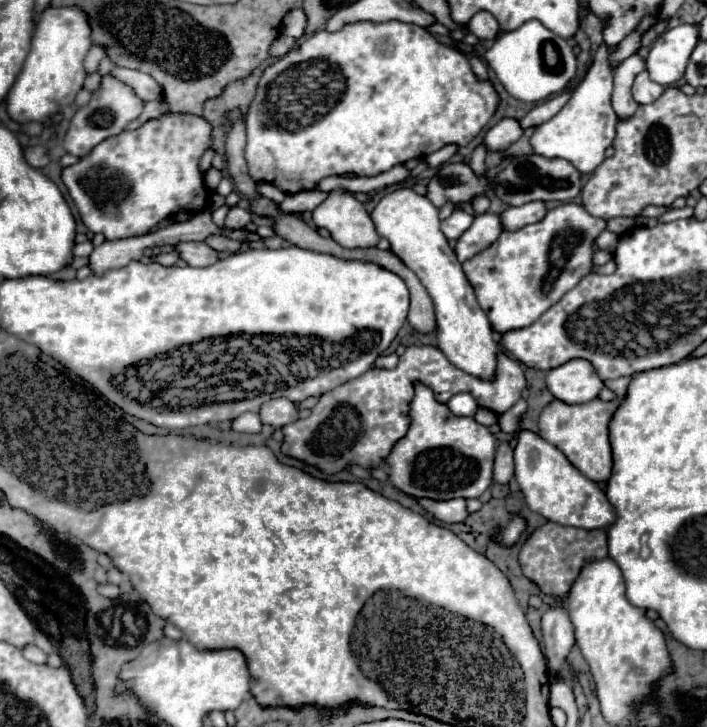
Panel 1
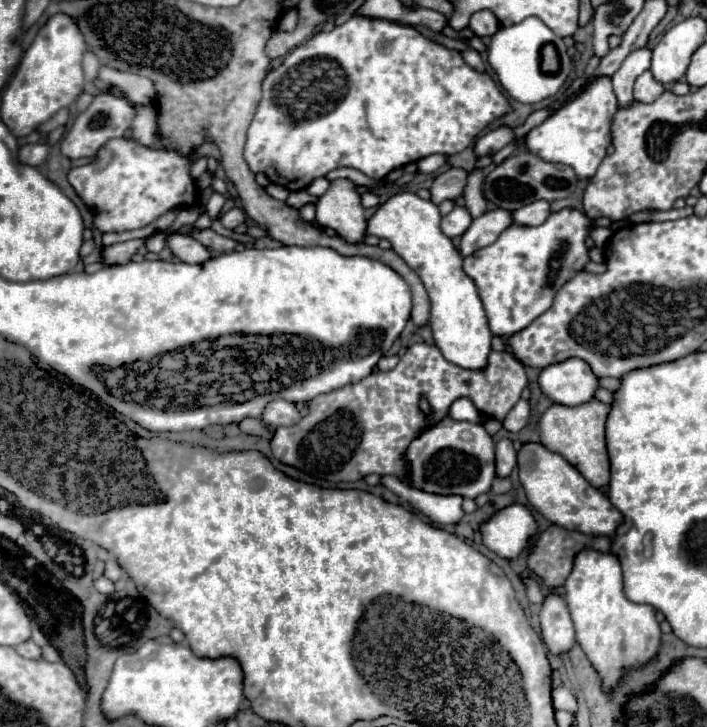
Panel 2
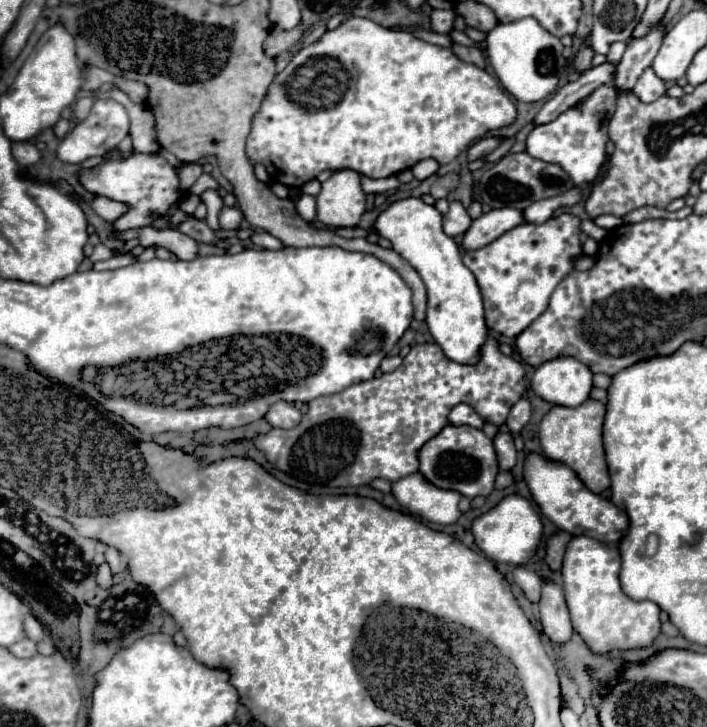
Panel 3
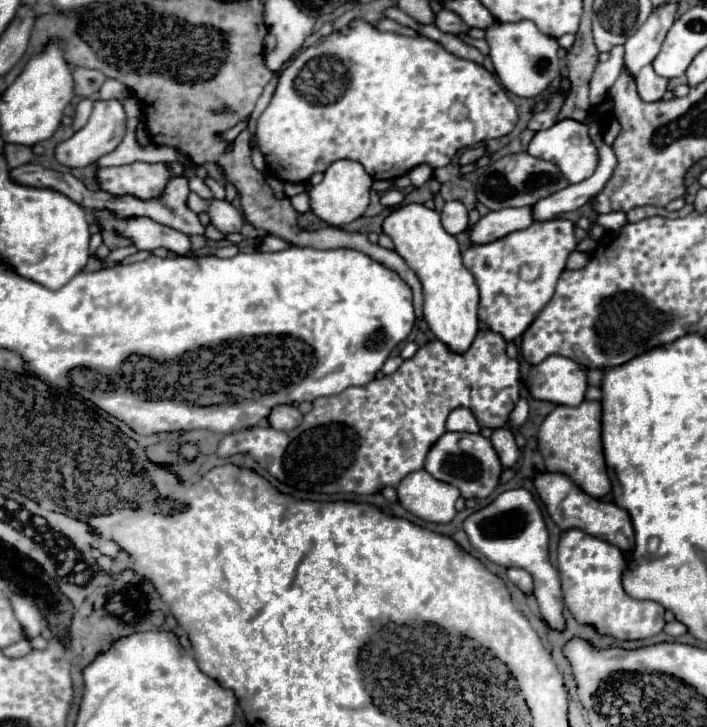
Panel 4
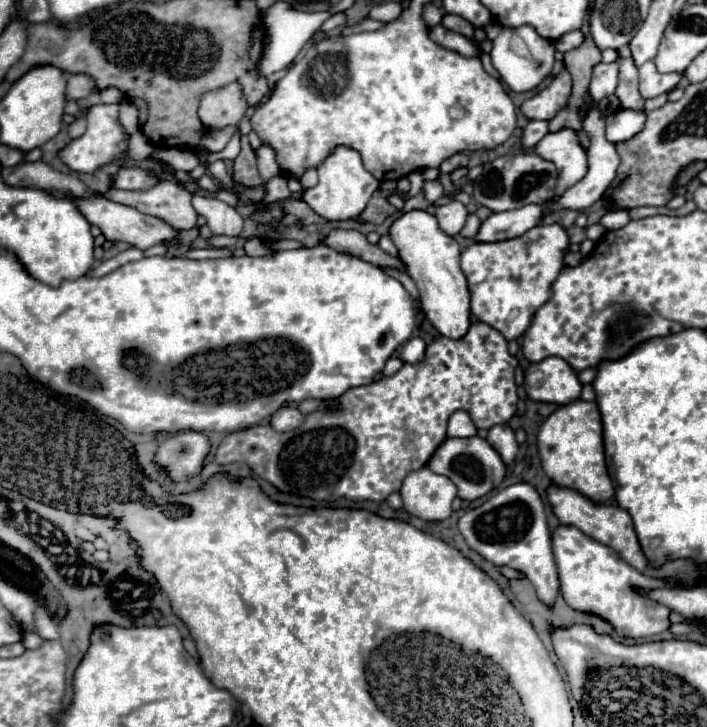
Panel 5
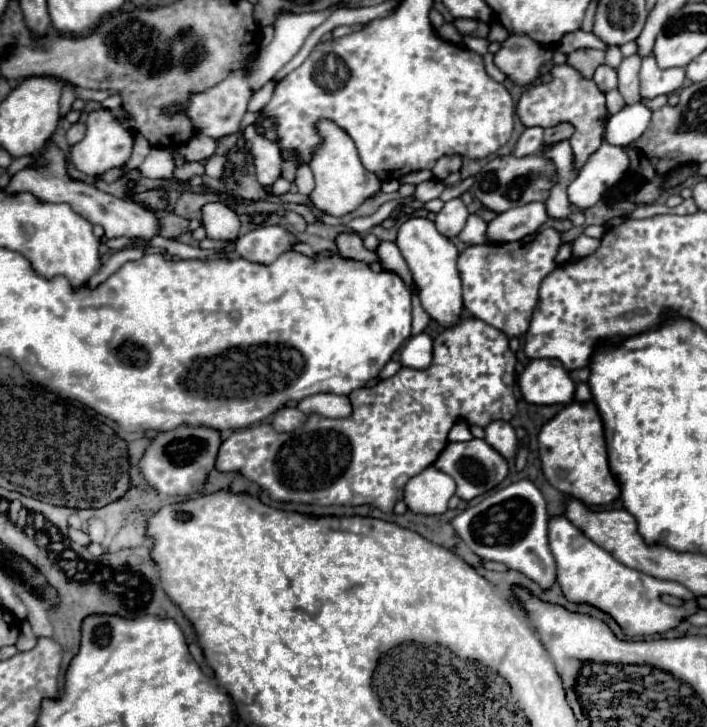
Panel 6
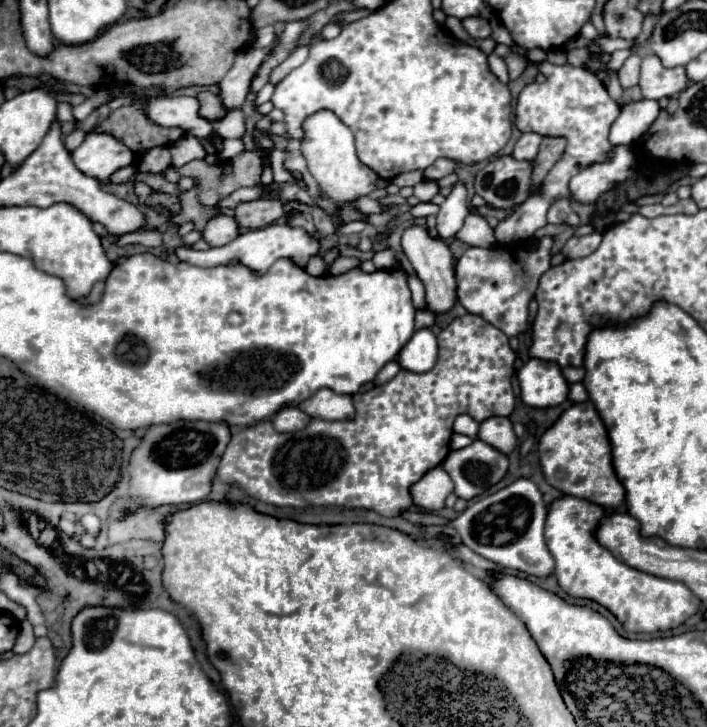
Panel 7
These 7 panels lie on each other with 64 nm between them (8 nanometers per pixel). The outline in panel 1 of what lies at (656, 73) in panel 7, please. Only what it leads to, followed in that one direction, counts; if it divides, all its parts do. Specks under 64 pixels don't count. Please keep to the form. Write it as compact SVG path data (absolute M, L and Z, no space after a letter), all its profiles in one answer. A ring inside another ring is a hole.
M640 72L634 80L634 86L632 86L632 96L638 104L652 104L654 100L660 98L660 94L664 92L664 86L656 84L654 80L650 80L648 72Z

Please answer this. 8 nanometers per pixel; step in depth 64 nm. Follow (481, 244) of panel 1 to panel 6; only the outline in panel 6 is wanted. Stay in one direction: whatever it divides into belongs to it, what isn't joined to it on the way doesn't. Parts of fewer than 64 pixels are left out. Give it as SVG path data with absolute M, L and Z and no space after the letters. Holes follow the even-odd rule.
M528 202L520 208L498 214L488 224L488 236L492 242L516 242L536 234L546 220L548 216L544 202Z

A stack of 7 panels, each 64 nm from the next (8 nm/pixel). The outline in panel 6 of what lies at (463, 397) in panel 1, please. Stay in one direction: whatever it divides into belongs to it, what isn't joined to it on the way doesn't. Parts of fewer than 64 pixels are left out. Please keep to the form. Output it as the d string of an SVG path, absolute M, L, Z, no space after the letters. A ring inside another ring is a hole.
M464 420L456 422L454 428L452 428L452 432L448 434L448 440L450 442L468 442L468 440L472 440L472 434L468 430L468 424Z

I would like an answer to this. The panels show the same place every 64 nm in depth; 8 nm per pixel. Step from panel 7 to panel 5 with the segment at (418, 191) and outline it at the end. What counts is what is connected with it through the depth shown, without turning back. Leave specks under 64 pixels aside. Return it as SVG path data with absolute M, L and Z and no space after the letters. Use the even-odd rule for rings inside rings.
M434 180L434 182L424 182L422 192L424 192L428 202L436 202L444 194L444 188L442 188L442 184L438 180Z

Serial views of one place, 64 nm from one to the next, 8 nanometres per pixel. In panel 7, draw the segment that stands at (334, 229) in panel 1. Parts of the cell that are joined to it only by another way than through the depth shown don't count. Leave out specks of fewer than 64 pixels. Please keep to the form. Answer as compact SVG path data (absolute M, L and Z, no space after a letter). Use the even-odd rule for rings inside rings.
M318 110L310 114L302 122L304 138L300 140L302 156L308 162L310 174L316 178L320 188L340 206L346 206L350 200L370 194L376 188L376 172L372 172L368 166L364 166L354 148L354 136L350 128L332 112L332 110Z

